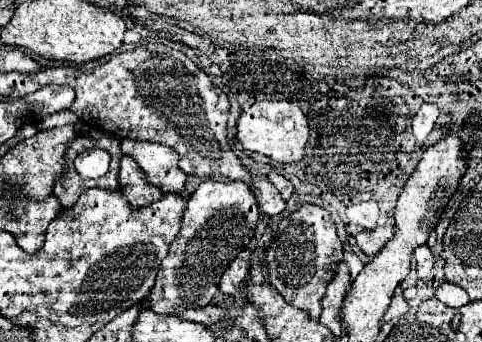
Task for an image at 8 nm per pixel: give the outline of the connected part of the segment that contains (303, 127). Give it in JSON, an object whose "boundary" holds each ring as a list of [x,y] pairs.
{"boundary":[[[257,101],[243,111],[245,125],[237,121],[237,141],[245,151],[255,151],[279,163],[295,163],[305,155],[309,141],[309,123],[303,109],[293,101]]]}

